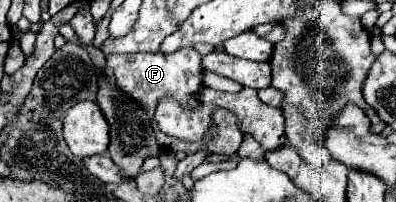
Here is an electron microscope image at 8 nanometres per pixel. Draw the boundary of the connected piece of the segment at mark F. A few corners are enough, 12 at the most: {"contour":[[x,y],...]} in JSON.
{"contour":[[111,54],[115,86],[149,118],[163,96],[199,108],[201,54]]}

